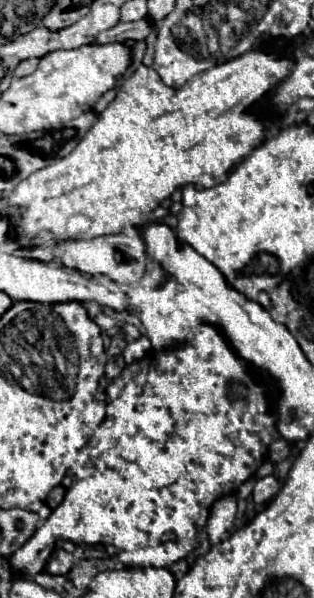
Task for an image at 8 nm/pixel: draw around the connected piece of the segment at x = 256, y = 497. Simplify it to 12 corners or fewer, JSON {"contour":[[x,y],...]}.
{"contour":[[274,477],[256,481],[251,498],[255,504],[274,497],[278,483]]}

